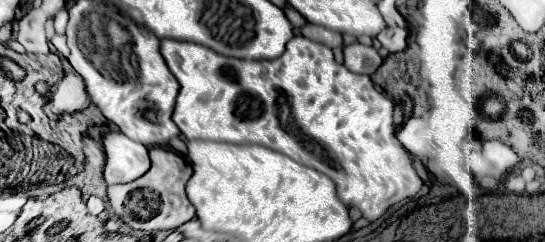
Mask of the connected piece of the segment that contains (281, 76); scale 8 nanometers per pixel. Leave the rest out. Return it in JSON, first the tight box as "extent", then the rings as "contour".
{"extent":[160,34,424,222],"contour":[[[302,34],[294,36],[294,40],[288,42],[286,46],[286,52],[284,56],[276,58],[276,60],[240,60],[240,58],[228,58],[228,56],[222,56],[222,54],[216,54],[212,52],[210,48],[204,48],[202,44],[196,44],[196,42],[180,42],[180,40],[162,40],[160,44],[160,52],[168,64],[168,68],[172,70],[172,74],[176,76],[176,80],[180,82],[180,92],[178,92],[178,98],[176,98],[176,108],[174,108],[174,116],[172,120],[178,124],[178,128],[182,130],[182,134],[188,138],[188,140],[214,140],[214,142],[234,142],[234,144],[260,144],[260,146],[266,146],[270,150],[276,150],[280,154],[288,154],[294,162],[298,164],[304,164],[304,166],[310,166],[326,176],[330,176],[336,184],[336,192],[338,192],[338,198],[346,204],[346,206],[356,206],[358,210],[362,210],[364,218],[374,222],[378,220],[392,204],[400,202],[400,200],[406,200],[406,198],[412,198],[416,196],[422,186],[424,186],[424,180],[418,176],[416,168],[414,168],[414,158],[412,154],[404,148],[404,144],[396,138],[396,126],[394,126],[394,120],[392,120],[392,108],[394,108],[394,102],[384,98],[370,76],[366,74],[354,74],[350,72],[344,64],[338,64],[334,60],[334,52],[320,44],[320,42],[314,42],[310,38],[304,38]]]}

